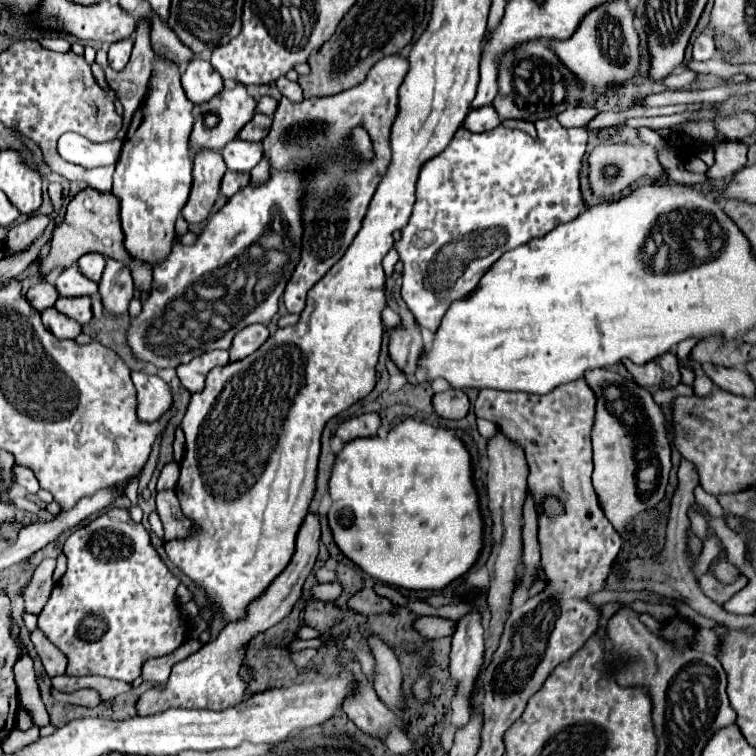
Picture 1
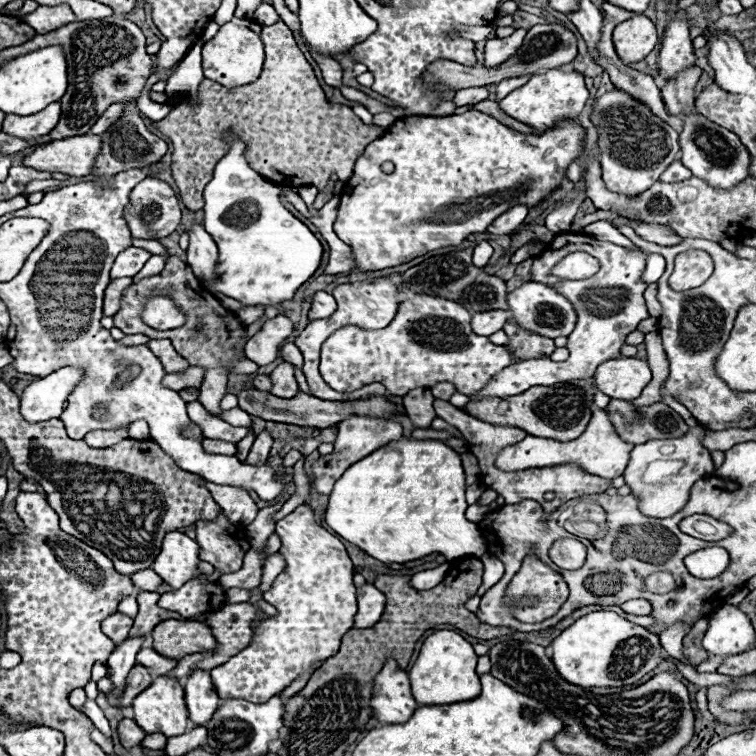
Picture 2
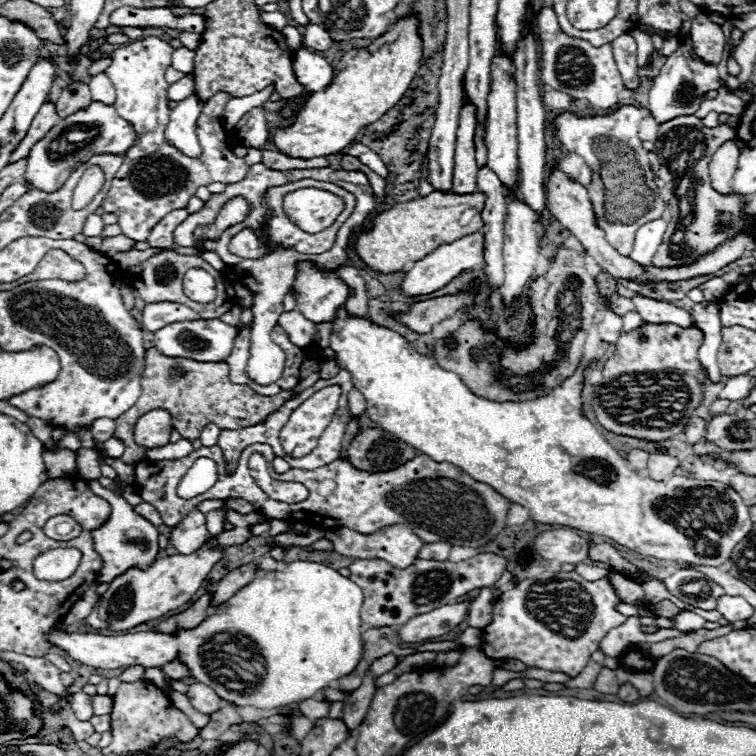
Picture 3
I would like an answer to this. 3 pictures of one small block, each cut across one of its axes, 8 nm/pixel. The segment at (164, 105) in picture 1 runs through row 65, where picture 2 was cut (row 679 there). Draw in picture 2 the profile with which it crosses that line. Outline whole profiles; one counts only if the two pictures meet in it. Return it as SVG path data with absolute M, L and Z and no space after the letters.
M160 676L134 702L134 720L146 732L160 732L164 736L180 736L188 730L188 710L184 702L184 688L176 678Z

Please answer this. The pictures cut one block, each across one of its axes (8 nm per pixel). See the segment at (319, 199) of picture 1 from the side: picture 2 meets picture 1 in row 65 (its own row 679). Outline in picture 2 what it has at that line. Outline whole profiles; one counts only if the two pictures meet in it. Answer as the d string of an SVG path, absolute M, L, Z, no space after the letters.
M388 660L376 676L370 706L372 716L384 724L408 722L412 712L418 708L418 702L410 692L408 674L400 670L394 660Z

